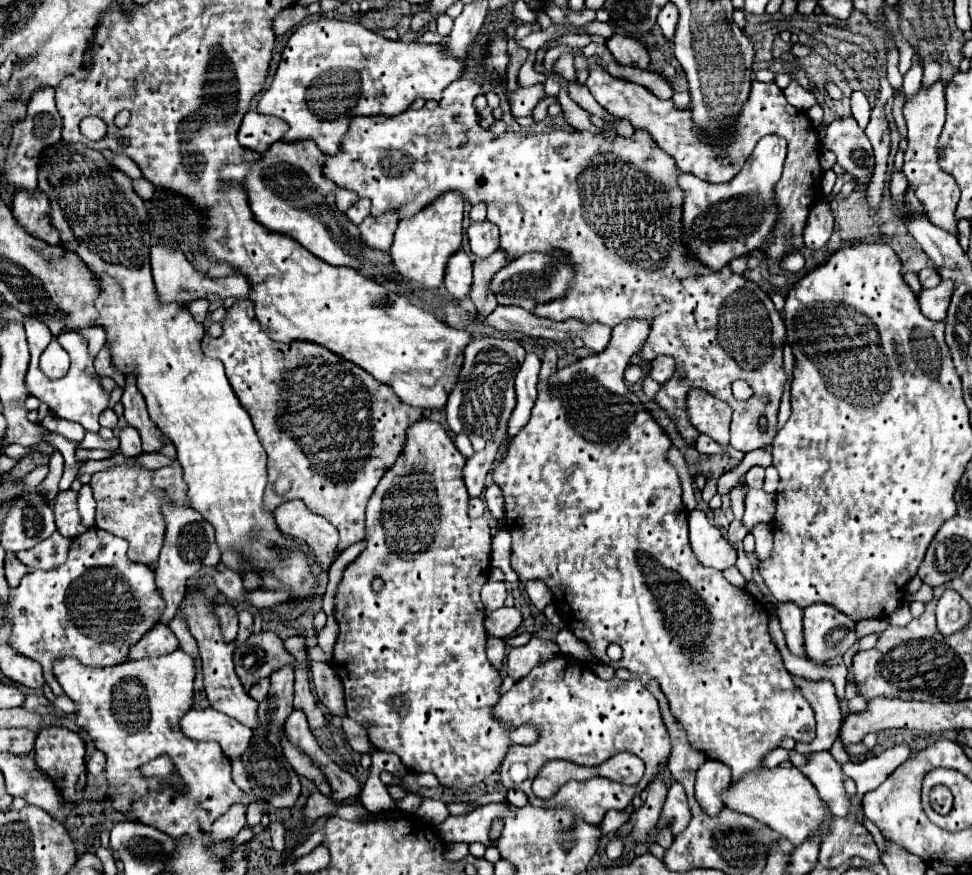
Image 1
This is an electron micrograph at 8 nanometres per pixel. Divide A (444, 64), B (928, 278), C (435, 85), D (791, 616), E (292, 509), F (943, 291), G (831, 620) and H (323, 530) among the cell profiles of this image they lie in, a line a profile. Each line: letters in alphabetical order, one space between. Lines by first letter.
A C
B
D
E H
F
G

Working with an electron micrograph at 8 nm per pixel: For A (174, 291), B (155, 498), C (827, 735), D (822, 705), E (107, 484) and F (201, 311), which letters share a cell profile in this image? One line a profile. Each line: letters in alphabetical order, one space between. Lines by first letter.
A
B E
C D
F

